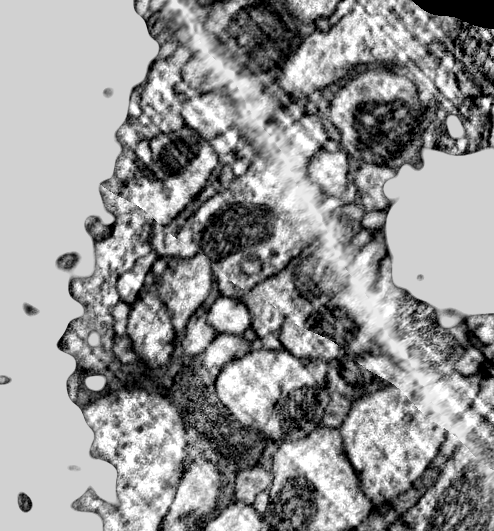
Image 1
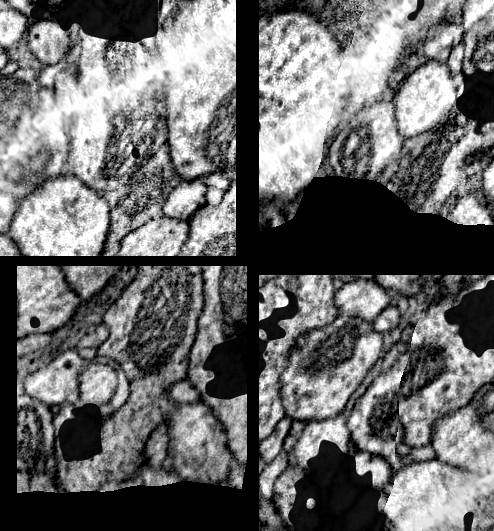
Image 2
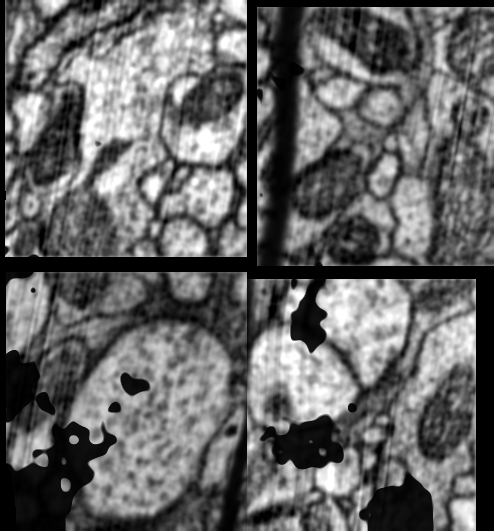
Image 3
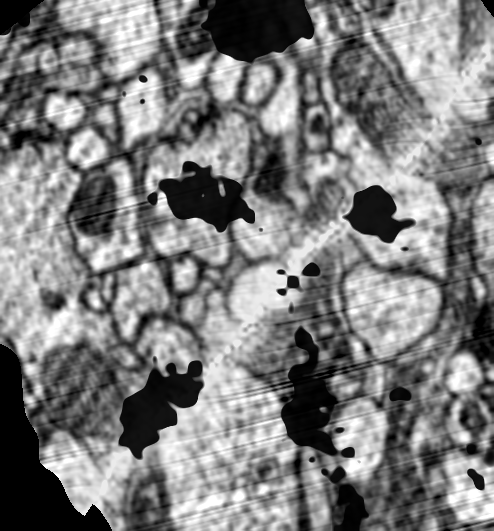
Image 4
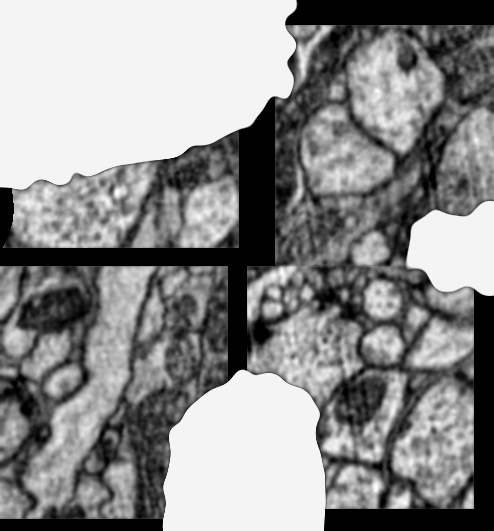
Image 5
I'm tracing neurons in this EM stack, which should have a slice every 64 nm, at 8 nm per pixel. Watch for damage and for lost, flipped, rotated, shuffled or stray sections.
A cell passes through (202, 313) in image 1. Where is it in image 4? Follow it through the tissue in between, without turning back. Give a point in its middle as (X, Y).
(191, 309)

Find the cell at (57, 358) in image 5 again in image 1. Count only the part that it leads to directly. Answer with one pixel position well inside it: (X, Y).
(330, 170)

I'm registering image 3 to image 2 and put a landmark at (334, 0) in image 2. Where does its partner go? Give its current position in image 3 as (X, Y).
(229, 304)

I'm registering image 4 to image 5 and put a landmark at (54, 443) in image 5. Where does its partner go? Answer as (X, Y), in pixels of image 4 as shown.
(273, 144)

